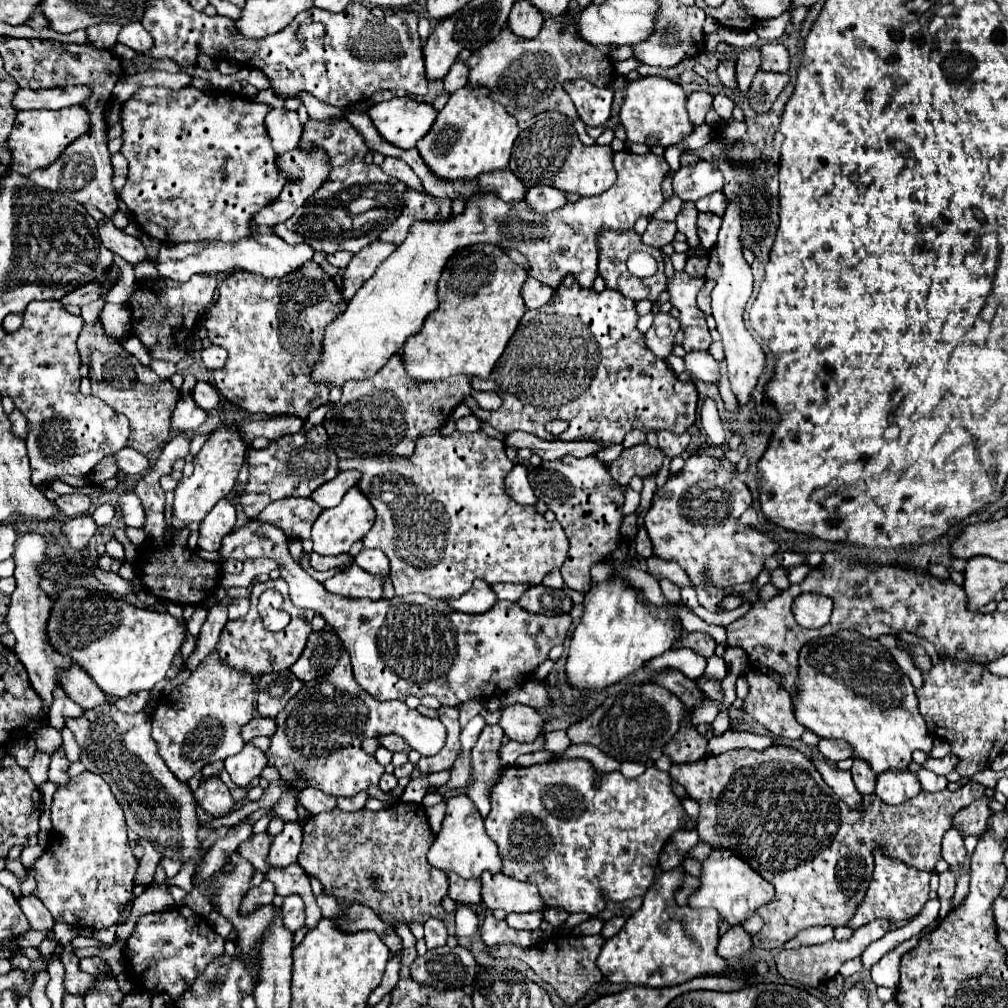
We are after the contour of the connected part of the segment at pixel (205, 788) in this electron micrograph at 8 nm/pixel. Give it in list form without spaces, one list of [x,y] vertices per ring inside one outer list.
[[[209,776],[201,780],[201,784],[193,790],[193,794],[195,794],[195,802],[215,816],[229,814],[229,810],[235,804],[227,784],[219,776]]]

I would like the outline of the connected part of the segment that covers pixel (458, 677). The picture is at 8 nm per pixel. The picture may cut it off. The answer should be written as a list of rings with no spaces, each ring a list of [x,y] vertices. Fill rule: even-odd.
[[[259,518],[249,520],[241,528],[231,530],[223,538],[221,546],[221,562],[235,558],[271,558],[279,564],[281,576],[289,584],[289,596],[295,606],[299,608],[311,608],[319,612],[331,628],[337,628],[343,648],[351,656],[351,666],[357,684],[369,692],[377,700],[405,700],[407,696],[435,696],[443,706],[459,706],[469,700],[487,700],[503,696],[507,690],[513,690],[527,682],[529,674],[547,660],[547,654],[553,646],[563,644],[571,626],[571,616],[531,616],[529,612],[523,612],[517,602],[509,600],[497,600],[487,612],[481,614],[465,614],[455,612],[447,606],[445,600],[435,600],[423,594],[407,594],[407,596],[395,596],[391,600],[347,600],[343,596],[335,596],[327,592],[327,588],[311,578],[289,554],[287,546],[289,538],[281,528],[277,528],[271,522],[263,522]]]

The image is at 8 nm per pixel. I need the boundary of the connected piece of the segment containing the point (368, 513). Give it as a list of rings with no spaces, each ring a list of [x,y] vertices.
[[[353,486],[353,488],[343,496],[341,504],[323,510],[323,512],[319,514],[319,518],[315,520],[313,530],[311,530],[313,552],[325,554],[325,556],[349,552],[351,544],[357,542],[357,540],[361,540],[361,538],[371,530],[371,524],[373,524],[373,522],[375,522],[375,510],[371,508],[369,500],[359,492],[359,488]]]

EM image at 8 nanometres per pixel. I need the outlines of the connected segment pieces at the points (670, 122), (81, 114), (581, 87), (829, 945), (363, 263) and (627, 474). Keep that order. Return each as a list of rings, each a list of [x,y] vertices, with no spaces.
[[[645,76],[637,82],[631,82],[627,86],[625,104],[621,106],[621,122],[627,130],[627,140],[631,142],[643,142],[647,146],[659,144],[659,146],[675,146],[685,136],[689,136],[695,126],[689,120],[687,108],[687,94],[677,82],[665,80],[661,76]]]
[[[69,106],[61,110],[21,110],[17,112],[13,132],[7,140],[13,156],[13,170],[27,176],[37,168],[45,168],[53,164],[61,152],[77,138],[85,136],[91,130],[89,110],[83,106]]]
[[[573,80],[563,84],[565,92],[573,100],[579,118],[589,126],[603,126],[611,118],[613,92],[607,88],[597,88],[587,80]]]
[[[873,920],[871,924],[855,930],[855,934],[849,938],[849,940],[843,940],[843,942],[837,942],[837,940],[831,940],[831,942],[825,942],[825,944],[815,944],[815,946],[801,946],[801,948],[795,948],[795,950],[781,950],[775,958],[777,962],[777,970],[783,978],[787,980],[793,980],[805,988],[813,988],[817,986],[819,982],[825,982],[825,980],[831,980],[839,968],[843,966],[845,960],[851,960],[851,958],[857,958],[861,956],[861,952],[875,940],[883,938],[891,928],[891,922],[889,920]]]
[[[373,240],[369,242],[363,252],[353,254],[349,266],[345,268],[345,284],[343,284],[343,296],[345,300],[351,300],[355,292],[369,280],[369,276],[377,270],[377,266],[395,250],[397,246],[393,242],[383,242],[383,240]]]
[[[637,444],[631,448],[625,448],[621,456],[609,464],[611,476],[615,476],[615,482],[625,488],[633,476],[647,476],[651,472],[657,472],[663,464],[663,452],[657,446]]]

